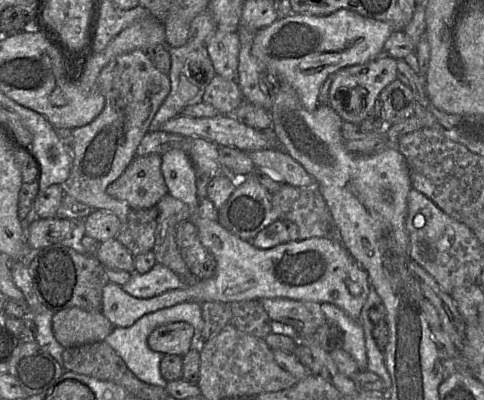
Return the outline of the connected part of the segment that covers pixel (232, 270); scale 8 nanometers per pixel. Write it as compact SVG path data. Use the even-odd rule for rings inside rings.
M172 149L161 155L161 171L168 194L190 207L190 221L196 226L202 245L216 260L215 274L195 285L168 290L149 299L140 299L126 293L118 284L108 282L102 291L101 313L114 327L130 327L142 316L183 302L224 302L262 298L331 303L349 317L359 320L368 297L370 282L367 272L356 262L344 245L335 237L317 237L291 241L270 249L260 249L225 229L217 220L198 215L199 198L196 190L196 169L181 149Z

